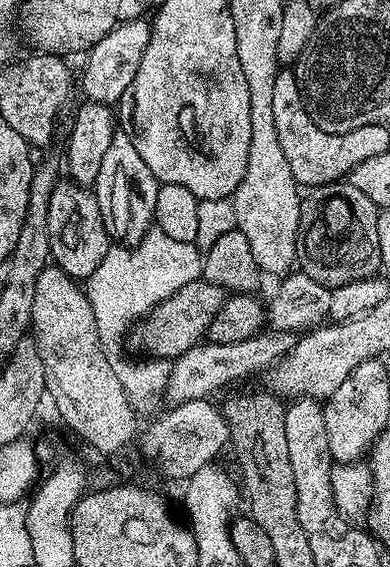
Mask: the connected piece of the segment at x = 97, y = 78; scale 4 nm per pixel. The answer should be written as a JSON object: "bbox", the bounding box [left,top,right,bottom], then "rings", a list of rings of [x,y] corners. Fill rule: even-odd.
{"bbox":[78,17,152,105],"rings":[[[141,17],[134,21],[126,21],[102,41],[98,41],[89,47],[86,52],[88,60],[84,63],[84,76],[79,76],[78,87],[84,90],[83,98],[90,103],[106,103],[116,105],[120,98],[127,96],[132,89],[132,82],[138,73],[138,65],[142,61],[142,53],[146,53],[146,45],[150,45],[150,33],[152,24],[147,18]]]}

